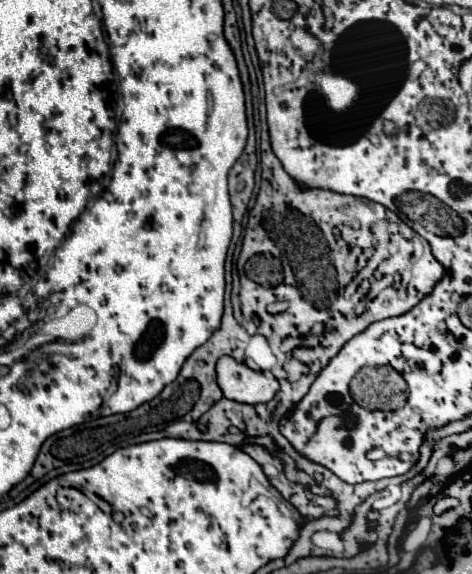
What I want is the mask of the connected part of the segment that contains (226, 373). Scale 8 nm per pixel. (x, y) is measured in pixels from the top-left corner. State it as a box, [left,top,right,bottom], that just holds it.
[216,357,280,403]

